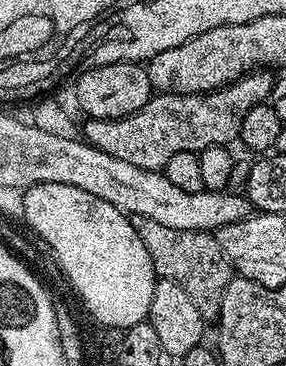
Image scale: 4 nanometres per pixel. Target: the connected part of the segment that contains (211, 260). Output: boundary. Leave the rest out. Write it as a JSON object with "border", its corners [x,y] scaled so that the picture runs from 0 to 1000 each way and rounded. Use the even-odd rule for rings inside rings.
{"border":[[[479,598],[472,617],[500,669],[514,669],[535,749],[552,762],[612,768],[612,779],[626,779],[626,790],[640,790],[654,811],[682,822],[682,844],[696,844],[717,874],[755,874],[780,822],[780,801],[794,790],[801,765],[822,751],[755,639],[724,631],[584,626],[584,615],[556,615],[556,604],[524,598]]]}

